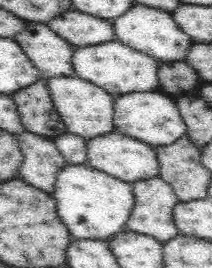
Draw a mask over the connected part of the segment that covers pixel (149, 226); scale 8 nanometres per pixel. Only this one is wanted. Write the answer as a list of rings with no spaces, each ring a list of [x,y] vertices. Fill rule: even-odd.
[[[157,175],[131,183],[131,189],[133,209],[124,227],[162,243],[175,237],[178,231],[171,211],[180,201],[171,185]]]

